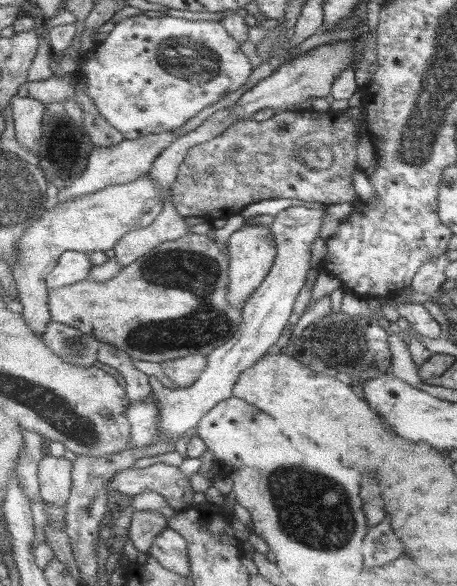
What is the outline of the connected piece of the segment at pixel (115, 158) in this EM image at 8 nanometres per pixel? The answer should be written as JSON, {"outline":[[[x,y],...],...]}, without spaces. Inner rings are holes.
{"outline":[[[175,130],[163,133],[149,134],[136,140],[123,139],[115,145],[109,147],[99,147],[94,145],[92,152],[88,157],[88,164],[85,171],[65,189],[58,191],[57,196],[51,201],[51,204],[58,204],[65,200],[72,200],[77,196],[84,196],[105,189],[108,185],[123,185],[135,181],[144,175],[150,173],[151,166],[157,156],[167,149],[178,138]]]}

